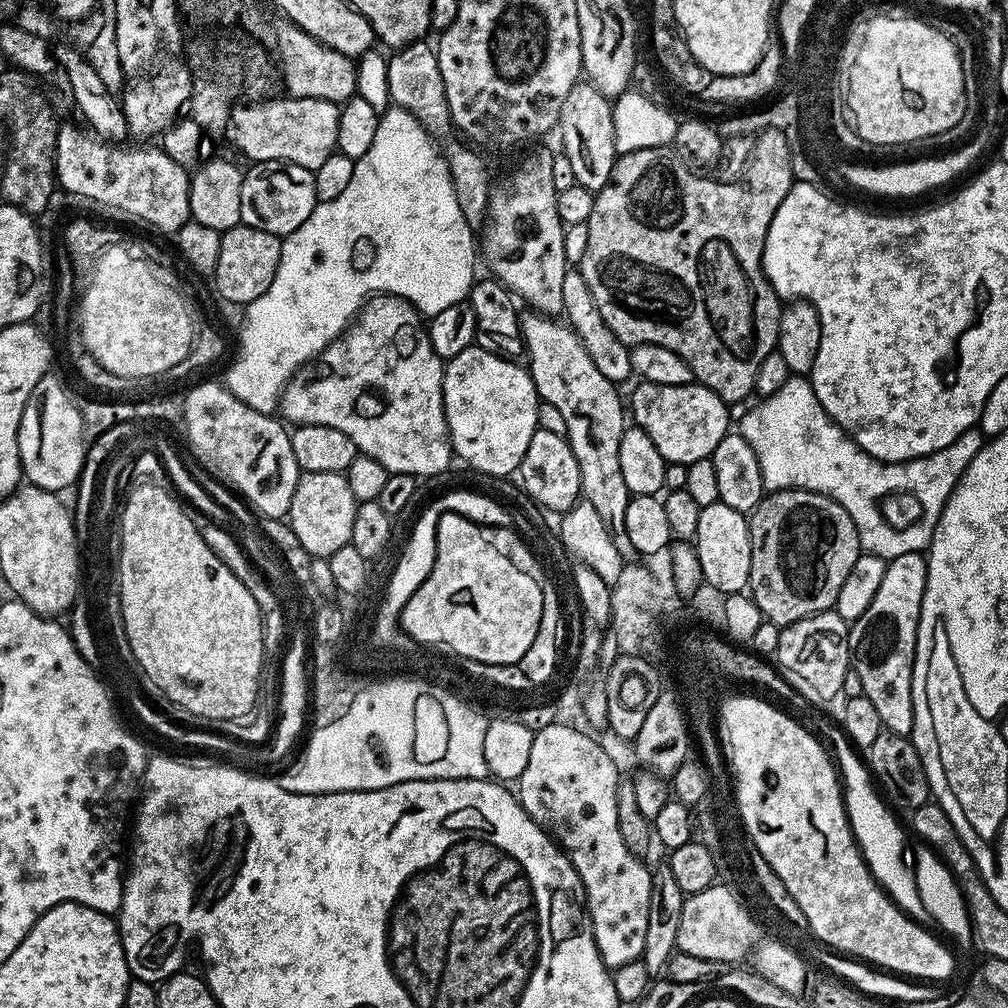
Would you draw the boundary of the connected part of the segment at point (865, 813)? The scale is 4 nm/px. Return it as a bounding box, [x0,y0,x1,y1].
[838,760,933,925]

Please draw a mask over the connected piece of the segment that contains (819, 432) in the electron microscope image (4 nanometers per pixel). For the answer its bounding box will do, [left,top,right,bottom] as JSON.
[739,375,982,562]

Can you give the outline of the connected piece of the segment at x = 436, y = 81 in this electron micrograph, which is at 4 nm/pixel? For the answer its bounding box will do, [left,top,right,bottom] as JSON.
[387,39,454,142]

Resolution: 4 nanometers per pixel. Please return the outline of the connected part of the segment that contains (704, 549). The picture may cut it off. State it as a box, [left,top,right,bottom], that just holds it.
[694,502,752,594]

